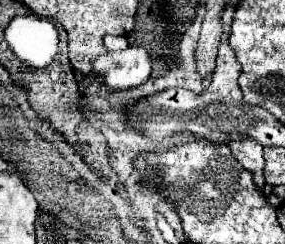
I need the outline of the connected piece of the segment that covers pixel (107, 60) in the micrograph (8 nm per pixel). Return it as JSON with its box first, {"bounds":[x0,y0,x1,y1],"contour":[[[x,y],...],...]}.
{"bounds":[91,46,151,90],"contour":[[[129,46],[119,52],[105,52],[93,60],[91,76],[99,78],[107,90],[137,88],[151,76],[151,58],[145,48]]]}

